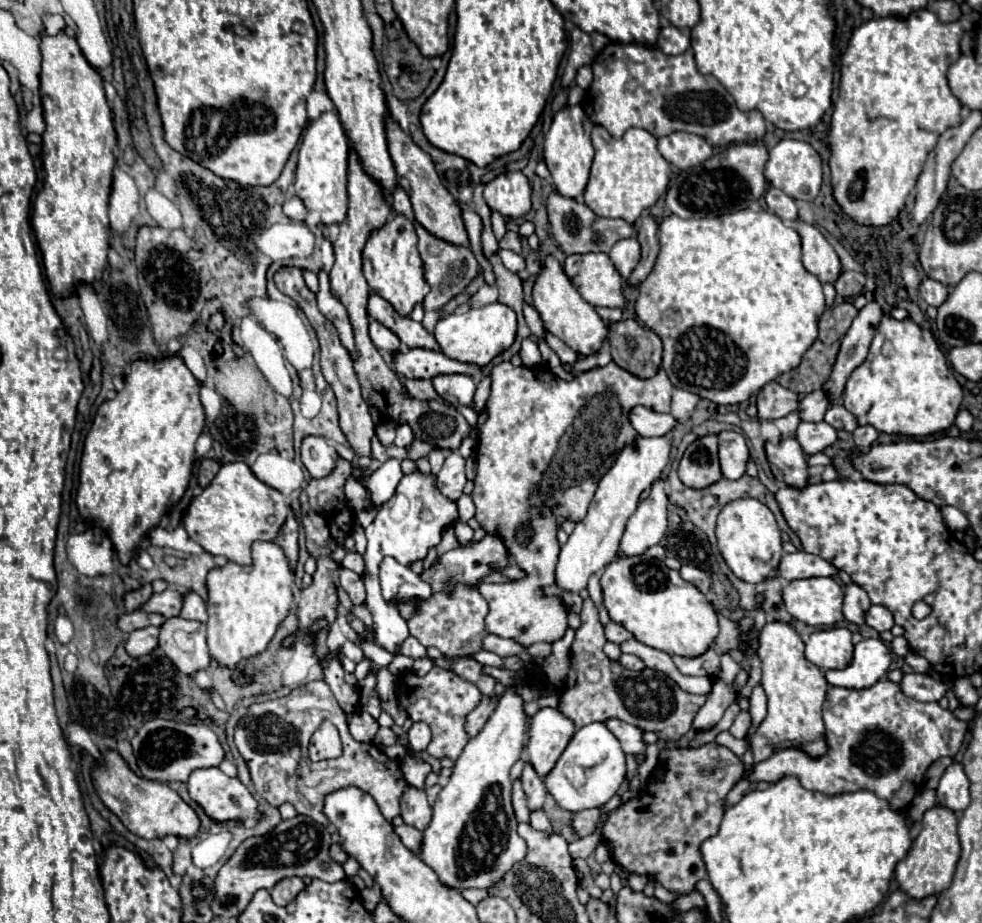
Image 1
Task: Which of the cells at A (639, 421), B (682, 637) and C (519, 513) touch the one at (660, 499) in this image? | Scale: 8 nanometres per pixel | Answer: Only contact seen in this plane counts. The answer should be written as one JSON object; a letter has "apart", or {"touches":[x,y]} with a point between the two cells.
{"A":"apart","B":{"touches":[630,556]},"C":"apart"}

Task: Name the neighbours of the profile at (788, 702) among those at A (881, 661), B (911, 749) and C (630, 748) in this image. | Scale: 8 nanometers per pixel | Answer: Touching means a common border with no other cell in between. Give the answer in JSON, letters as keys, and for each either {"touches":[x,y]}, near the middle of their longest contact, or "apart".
{"A":{"touches":[825,679]},"B":{"touches":[801,748]},"C":"apart"}

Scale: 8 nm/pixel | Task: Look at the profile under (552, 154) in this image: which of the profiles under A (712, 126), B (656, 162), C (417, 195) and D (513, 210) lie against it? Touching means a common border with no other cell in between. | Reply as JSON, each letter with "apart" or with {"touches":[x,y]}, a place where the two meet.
{"A":{"touches":[587,115]},"B":{"touches":[592,161]},"C":"apart","D":"apart"}

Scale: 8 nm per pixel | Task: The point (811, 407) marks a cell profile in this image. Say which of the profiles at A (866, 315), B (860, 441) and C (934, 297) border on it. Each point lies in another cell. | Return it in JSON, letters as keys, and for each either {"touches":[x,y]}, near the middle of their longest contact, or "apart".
{"A":{"touches":[826,395]},"B":"apart","C":"apart"}

